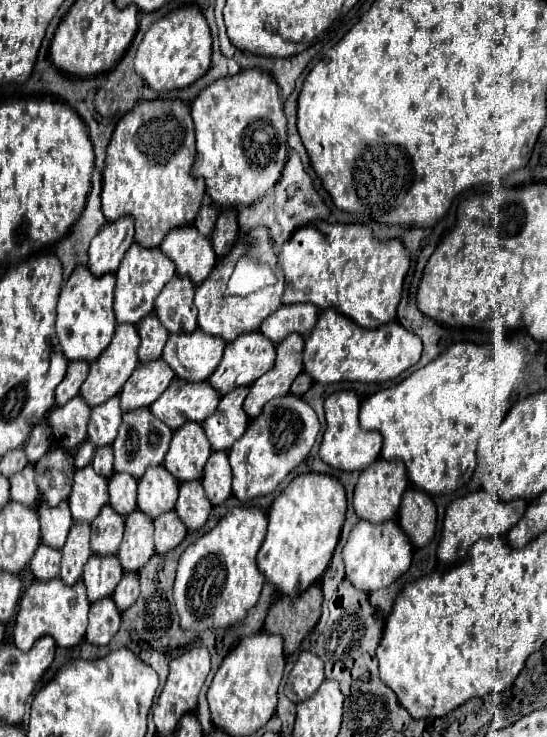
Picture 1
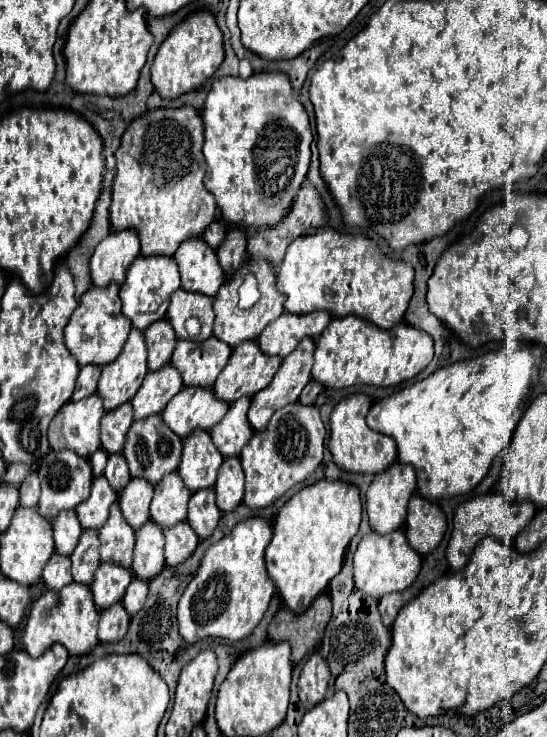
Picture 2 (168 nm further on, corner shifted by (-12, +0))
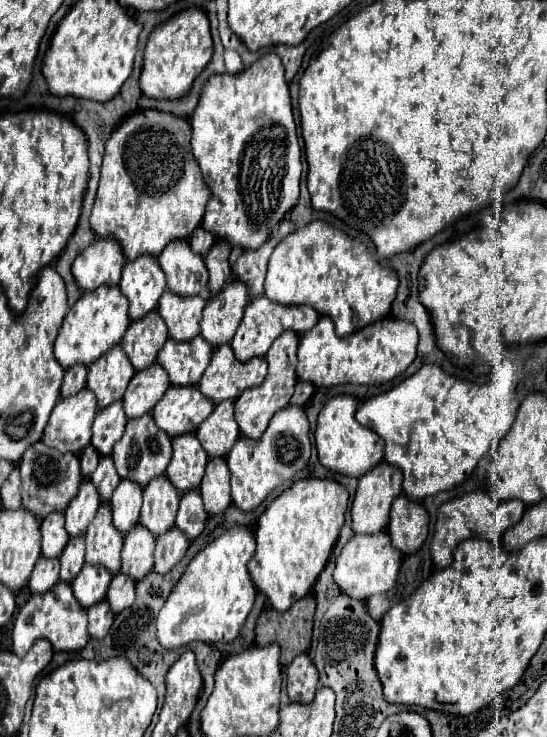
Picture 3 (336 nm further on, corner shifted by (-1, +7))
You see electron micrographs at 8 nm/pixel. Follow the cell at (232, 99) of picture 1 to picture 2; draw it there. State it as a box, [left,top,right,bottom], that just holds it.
[202,72,312,228]

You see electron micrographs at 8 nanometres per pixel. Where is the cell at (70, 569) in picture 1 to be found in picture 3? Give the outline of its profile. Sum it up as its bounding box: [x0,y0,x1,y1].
[61,535,85,583]

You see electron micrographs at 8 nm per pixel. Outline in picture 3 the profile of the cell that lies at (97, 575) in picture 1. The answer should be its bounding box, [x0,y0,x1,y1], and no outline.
[69,565,111,609]

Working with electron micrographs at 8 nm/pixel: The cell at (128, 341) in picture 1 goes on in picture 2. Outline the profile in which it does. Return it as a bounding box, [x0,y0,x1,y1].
[98,328,148,410]

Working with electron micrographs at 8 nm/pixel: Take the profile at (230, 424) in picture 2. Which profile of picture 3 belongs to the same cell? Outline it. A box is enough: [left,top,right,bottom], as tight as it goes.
[195,401,241,457]

